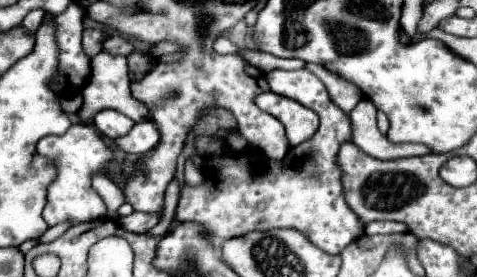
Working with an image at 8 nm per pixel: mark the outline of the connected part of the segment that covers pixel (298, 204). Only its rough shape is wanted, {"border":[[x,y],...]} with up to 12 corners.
{"border":[[272,70],[320,116],[286,160],[206,158],[178,222],[218,238],[296,228],[340,254],[362,232],[338,148],[350,116],[310,70]]}

